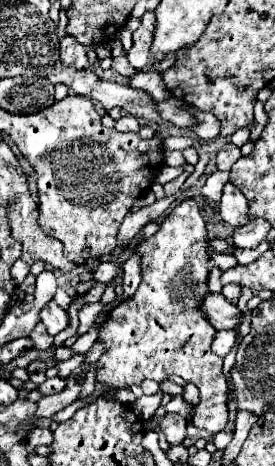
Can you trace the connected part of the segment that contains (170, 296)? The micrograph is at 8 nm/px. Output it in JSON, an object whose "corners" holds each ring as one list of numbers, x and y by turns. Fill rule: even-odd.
{"corners":[[194,199,182,201,166,217,160,231,152,235,150,239,142,241,138,247,142,249,140,255,142,255,144,277,136,295,118,303,108,313,108,319,100,329,98,341,102,341,108,351,100,357,98,363,94,363,94,367,98,369,98,381,110,387,130,387,132,383,140,385,144,379,154,379,158,383,166,381,168,377,168,315,172,315,172,331,176,331,176,335,172,335,172,339,176,339,176,347,172,347,172,371,176,371,176,375,180,375,188,383,194,383,200,389,202,403,194,411,194,425,210,433,218,433,226,427,230,419,230,413,226,407,228,383,222,373,222,359,214,355,210,349,212,339,216,337,216,329,208,323,208,319,204,319,204,315,200,315,200,311,196,311,196,307,200,307,200,299,208,295,208,275,210,275,208,261,212,255,212,251,208,251,206,221,196,201]]}

